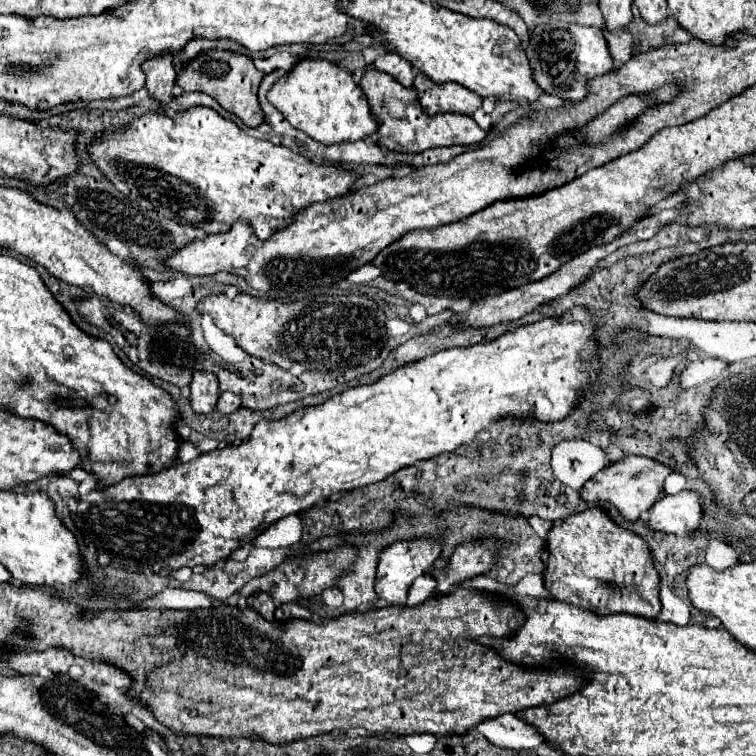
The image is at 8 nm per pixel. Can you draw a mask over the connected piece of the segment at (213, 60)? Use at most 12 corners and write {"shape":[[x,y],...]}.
{"shape":[[205,50],[175,84],[205,92],[245,126],[259,126],[251,58]]}

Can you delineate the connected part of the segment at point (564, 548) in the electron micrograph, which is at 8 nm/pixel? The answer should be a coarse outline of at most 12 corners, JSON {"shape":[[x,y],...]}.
{"shape":[[601,508],[547,534],[545,588],[595,614],[661,610],[647,542]]}

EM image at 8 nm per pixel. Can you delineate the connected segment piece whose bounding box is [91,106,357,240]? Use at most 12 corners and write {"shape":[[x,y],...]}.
{"shape":[[215,110],[145,114],[91,158],[121,194],[267,240],[353,170]]}

